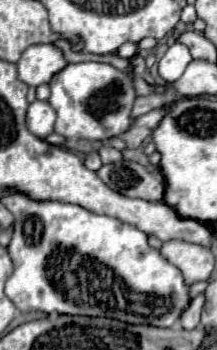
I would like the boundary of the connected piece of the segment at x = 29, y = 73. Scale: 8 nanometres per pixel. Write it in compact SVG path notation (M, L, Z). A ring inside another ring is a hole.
M36 44L22 52L16 62L18 78L28 86L48 84L54 72L60 72L66 66L66 60L58 48L52 44Z

